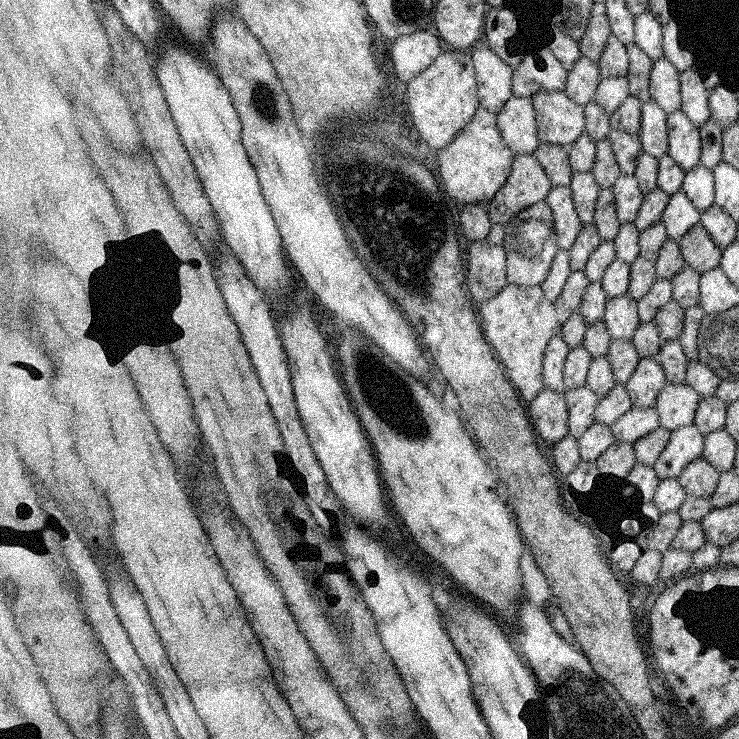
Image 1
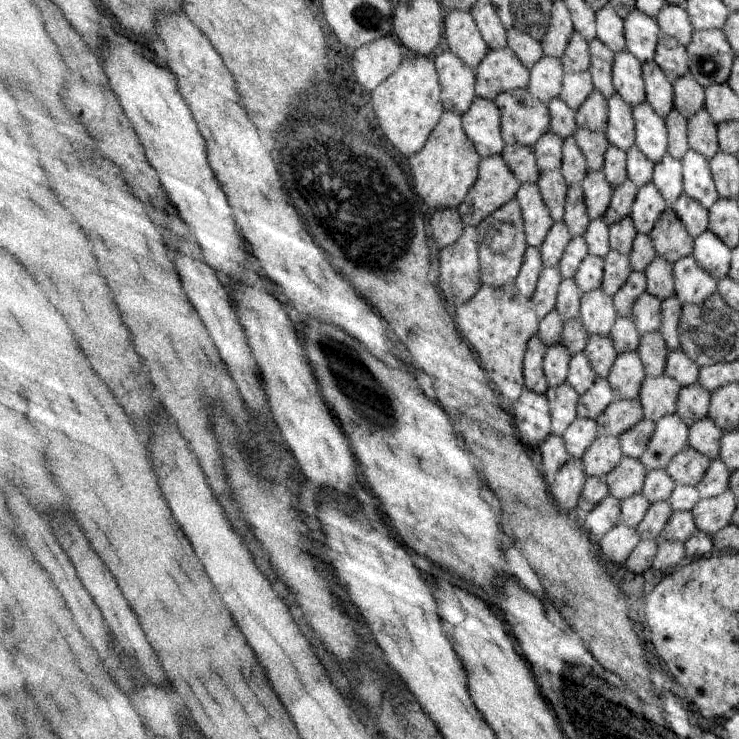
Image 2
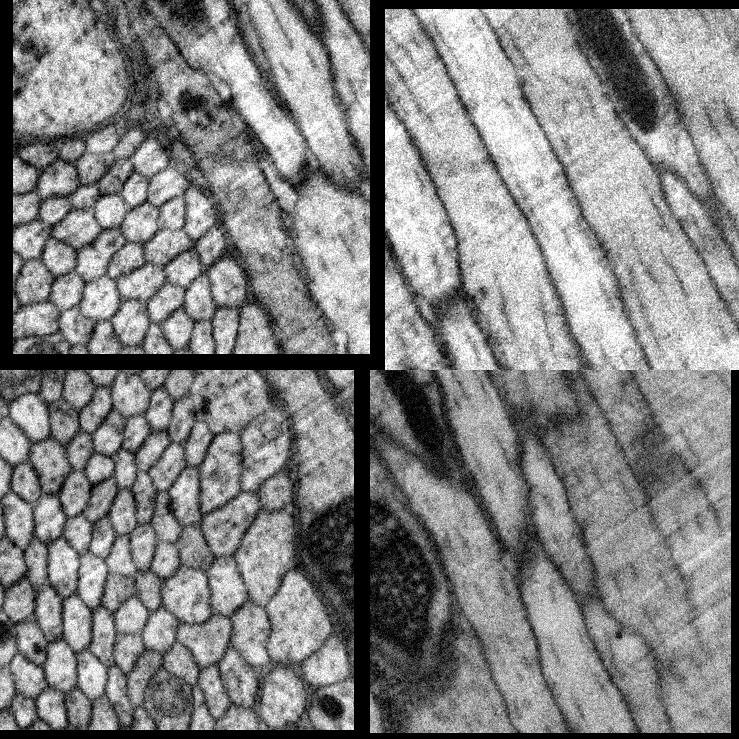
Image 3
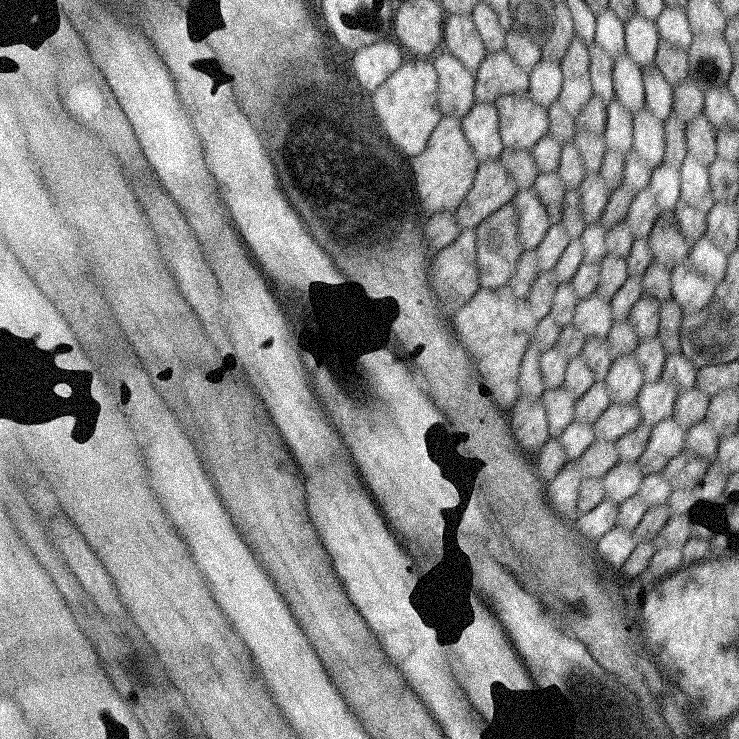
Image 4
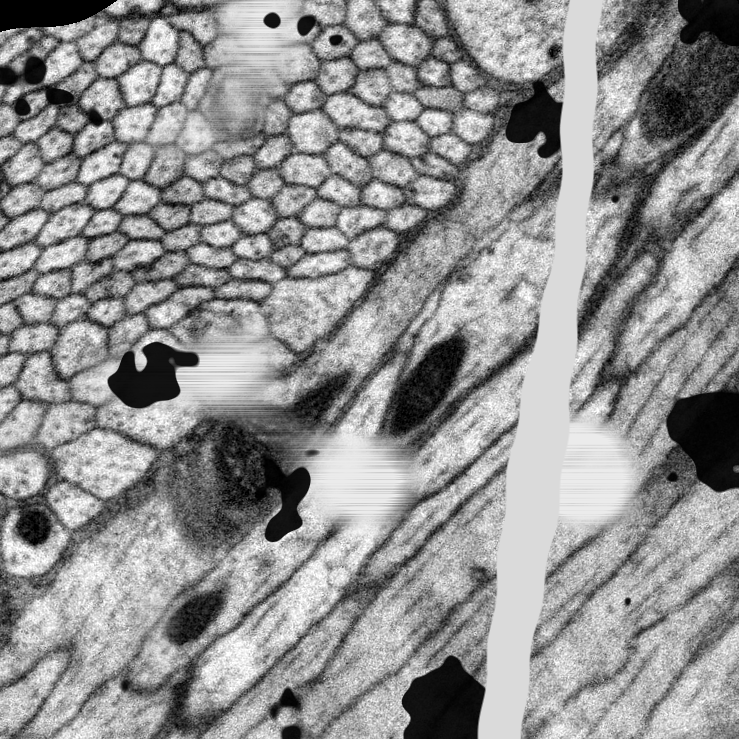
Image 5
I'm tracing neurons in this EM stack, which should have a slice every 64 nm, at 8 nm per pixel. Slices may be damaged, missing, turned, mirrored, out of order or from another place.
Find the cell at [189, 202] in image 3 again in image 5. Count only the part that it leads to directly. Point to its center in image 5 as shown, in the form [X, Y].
[430, 192]

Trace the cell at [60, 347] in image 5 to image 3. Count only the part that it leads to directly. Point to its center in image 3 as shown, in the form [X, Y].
[184, 594]

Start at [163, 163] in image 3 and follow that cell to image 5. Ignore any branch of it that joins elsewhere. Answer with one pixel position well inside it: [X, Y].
[476, 127]

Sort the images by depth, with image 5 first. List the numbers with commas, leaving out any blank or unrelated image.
5, 1, 2, 4, 3

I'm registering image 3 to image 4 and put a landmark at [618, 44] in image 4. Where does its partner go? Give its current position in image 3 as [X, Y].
[84, 668]

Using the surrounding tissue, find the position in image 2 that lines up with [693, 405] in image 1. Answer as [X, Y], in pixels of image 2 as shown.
[678, 390]

